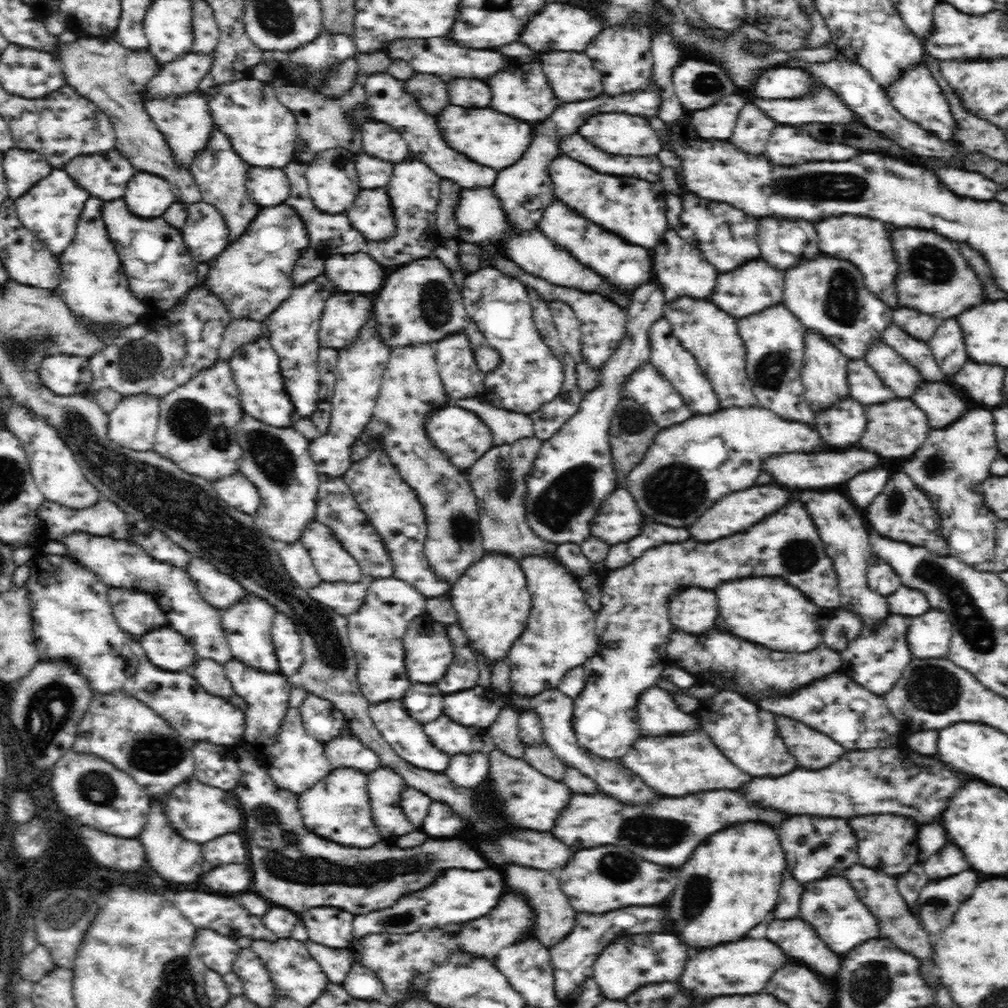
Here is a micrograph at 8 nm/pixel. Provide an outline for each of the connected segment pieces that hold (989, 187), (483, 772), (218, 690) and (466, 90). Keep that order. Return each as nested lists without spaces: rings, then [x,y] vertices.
[[[942,168],[942,170],[938,170],[938,176],[956,194],[968,196],[968,198],[974,198],[974,200],[994,200],[996,194],[1002,190],[1000,184],[988,180],[988,178],[984,178],[982,174],[976,174],[976,172]]]
[[[474,751],[453,755],[446,774],[456,785],[464,787],[480,786],[486,782],[491,770],[489,752]]]
[[[198,660],[194,666],[194,676],[208,692],[216,696],[228,698],[237,695],[232,681],[226,676],[224,666],[214,660]]]
[[[454,80],[452,104],[464,108],[488,108],[492,102],[492,88],[480,80]]]

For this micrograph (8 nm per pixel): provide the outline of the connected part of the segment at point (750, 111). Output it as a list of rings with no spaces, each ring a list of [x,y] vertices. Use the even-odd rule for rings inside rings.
[[[746,104],[740,112],[730,144],[748,156],[762,156],[766,152],[774,126],[776,122],[764,116],[764,112],[758,112],[758,108],[752,104]]]

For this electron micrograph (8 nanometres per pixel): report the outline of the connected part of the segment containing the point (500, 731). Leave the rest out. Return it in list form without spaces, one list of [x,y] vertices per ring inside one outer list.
[[[507,701],[504,711],[490,726],[489,731],[498,750],[506,756],[522,760],[524,759],[525,744],[518,737],[518,718],[518,712],[514,712],[514,708]]]

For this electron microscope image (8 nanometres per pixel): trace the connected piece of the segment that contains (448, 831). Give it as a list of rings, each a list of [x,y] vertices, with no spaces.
[[[434,802],[424,820],[422,830],[430,834],[430,838],[446,838],[458,834],[462,828],[462,820],[454,814],[454,809],[446,804]]]

